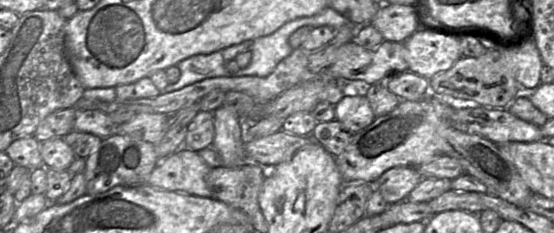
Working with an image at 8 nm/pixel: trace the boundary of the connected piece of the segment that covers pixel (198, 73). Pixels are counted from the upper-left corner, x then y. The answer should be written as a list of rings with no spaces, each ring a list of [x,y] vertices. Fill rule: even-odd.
[[[221,51],[193,55],[180,61],[176,66],[181,72],[179,80],[174,84],[169,83],[161,92],[173,92],[207,78],[229,76]]]

